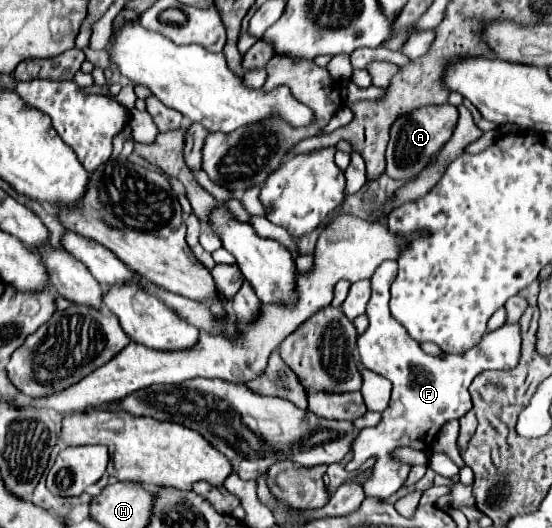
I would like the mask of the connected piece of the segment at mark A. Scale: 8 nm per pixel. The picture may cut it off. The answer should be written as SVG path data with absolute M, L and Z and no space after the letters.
M452 104L426 106L406 116L400 116L390 130L390 142L386 150L386 174L394 180L406 180L418 176L428 166L430 158L450 140L456 122L458 122L458 110Z

